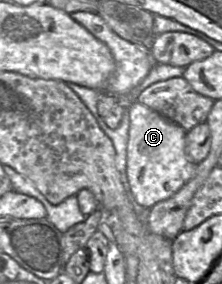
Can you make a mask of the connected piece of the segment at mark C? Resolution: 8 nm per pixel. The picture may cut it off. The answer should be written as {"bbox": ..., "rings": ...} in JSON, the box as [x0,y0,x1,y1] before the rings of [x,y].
{"bbox":[126,103,196,209],"rings":[[[131,103],[126,173],[137,203],[146,209],[173,196],[196,172],[196,164],[185,153],[185,131],[181,126],[139,103]]]}

